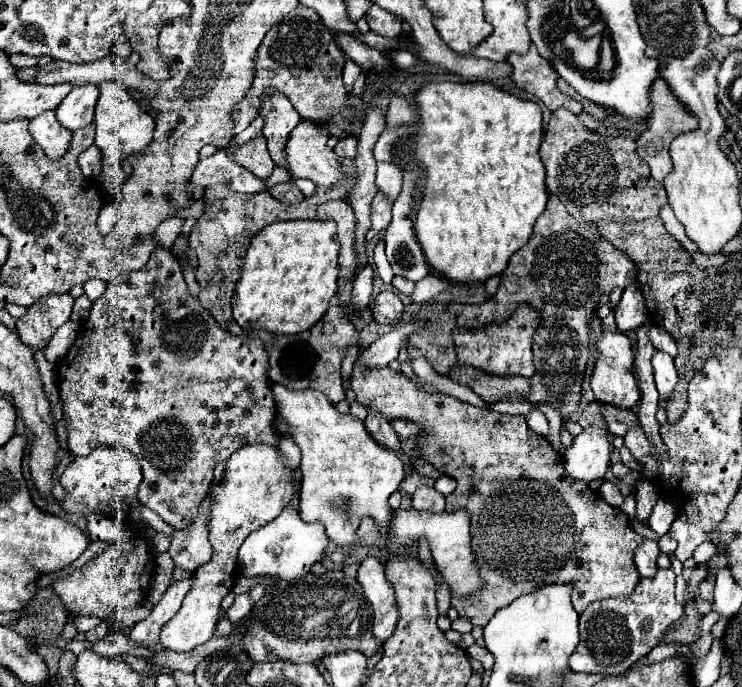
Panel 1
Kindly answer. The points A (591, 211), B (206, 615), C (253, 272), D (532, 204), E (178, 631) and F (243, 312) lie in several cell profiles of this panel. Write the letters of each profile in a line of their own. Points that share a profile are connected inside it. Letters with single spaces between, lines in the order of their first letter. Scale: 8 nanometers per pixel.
A
B E
C F
D

